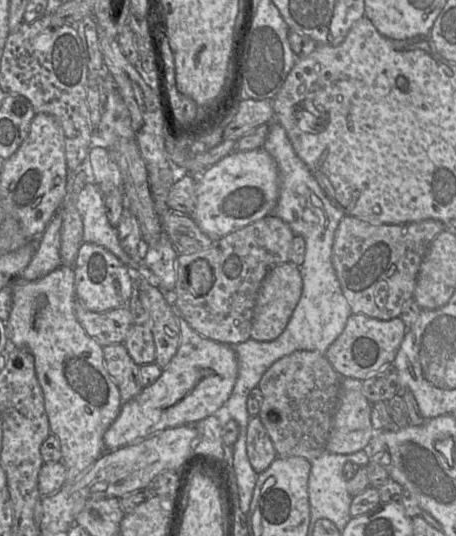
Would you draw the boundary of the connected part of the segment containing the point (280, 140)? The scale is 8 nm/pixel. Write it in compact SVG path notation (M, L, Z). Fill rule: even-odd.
M277 121L269 123L269 133L263 148L275 160L279 174L279 198L270 214L287 223L294 235L304 238L306 253L300 266L302 294L282 334L268 342L250 338L238 344L228 344L235 352L238 372L233 390L224 406L224 416L234 419L239 425L239 436L233 445L233 470L240 509L244 514L250 510L258 478L247 454L247 431L251 418L247 410L247 399L250 391L258 386L265 371L284 356L303 350L325 354L330 344L342 333L352 314L331 260L335 231L345 214L332 205L307 165L295 153L285 129Z

